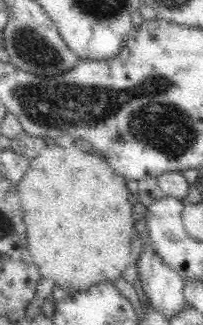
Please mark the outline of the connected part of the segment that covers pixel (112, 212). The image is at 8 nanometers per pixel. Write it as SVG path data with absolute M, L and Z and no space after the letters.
M50 140L48 145L41 149L37 155L29 156L29 166L26 168L24 178L16 185L20 197L20 204L23 210L23 219L26 225L27 242L29 249L33 255L35 265L38 267L39 274L45 278L52 278L58 287L71 289L73 291L84 290L88 286L92 286L102 281L110 281L114 283L116 279L122 276L124 270L130 264L130 242L133 235L133 225L135 220L132 219L132 206L130 205L130 196L132 192L126 187L127 179L118 170L110 166L105 157L92 152L84 152L72 141L67 140Z

